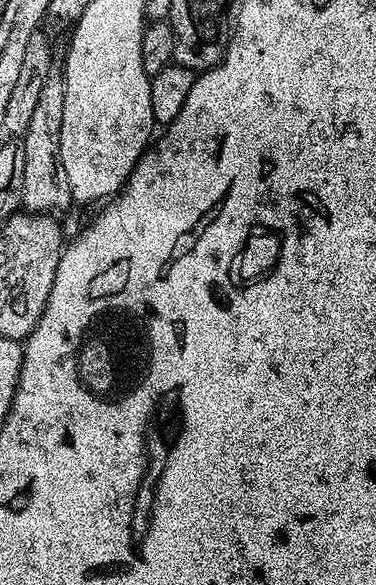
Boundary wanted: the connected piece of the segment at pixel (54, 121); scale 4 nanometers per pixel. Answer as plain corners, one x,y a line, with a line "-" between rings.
54,74
47,78
47,86
43,86
39,103
31,117
31,126
27,126
23,137
23,194
21,202
24,211
34,214
58,214
68,204
74,203
73,191
67,182
67,174
63,171
61,161
61,135
63,134
63,102
65,101
65,81

